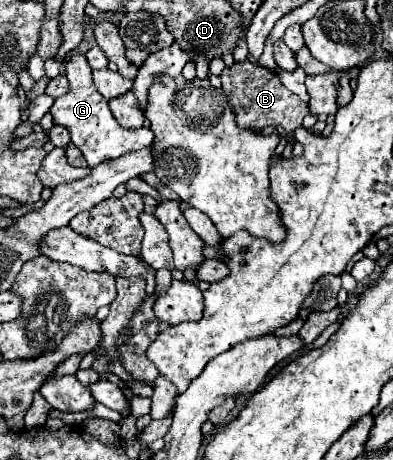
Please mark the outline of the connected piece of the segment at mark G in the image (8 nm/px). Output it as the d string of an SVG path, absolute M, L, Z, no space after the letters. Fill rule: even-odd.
M76 53L66 63L66 77L70 81L70 89L66 95L58 97L50 109L54 117L54 125L62 125L70 131L70 141L82 151L84 159L88 161L88 167L96 167L98 163L106 159L116 159L124 153L140 151L152 145L154 135L148 127L138 129L124 129L116 123L108 101L96 91L92 83L92 69L88 67L88 61L84 55Z

